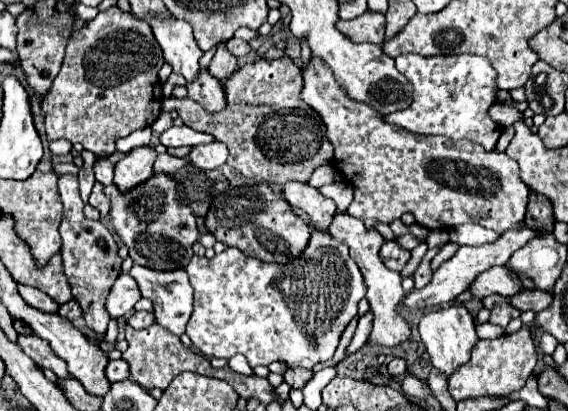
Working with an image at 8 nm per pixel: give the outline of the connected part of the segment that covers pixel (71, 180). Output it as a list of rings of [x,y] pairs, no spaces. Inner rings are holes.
[[[62,174],[58,178],[58,192],[64,202],[64,218],[60,224],[62,234],[62,264],[64,274],[68,278],[68,284],[72,288],[74,300],[80,304],[84,312],[86,326],[94,330],[96,334],[104,334],[110,314],[104,306],[106,296],[114,284],[114,280],[120,276],[120,264],[122,258],[118,256],[118,246],[110,234],[110,230],[100,220],[88,220],[82,212],[84,202],[80,200],[78,192],[78,178],[74,174]]]

